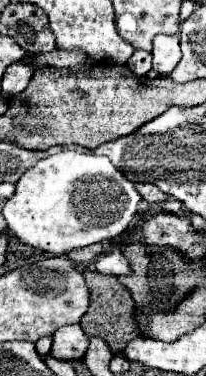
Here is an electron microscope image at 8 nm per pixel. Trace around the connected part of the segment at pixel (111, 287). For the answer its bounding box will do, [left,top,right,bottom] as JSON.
[81,271,139,353]

